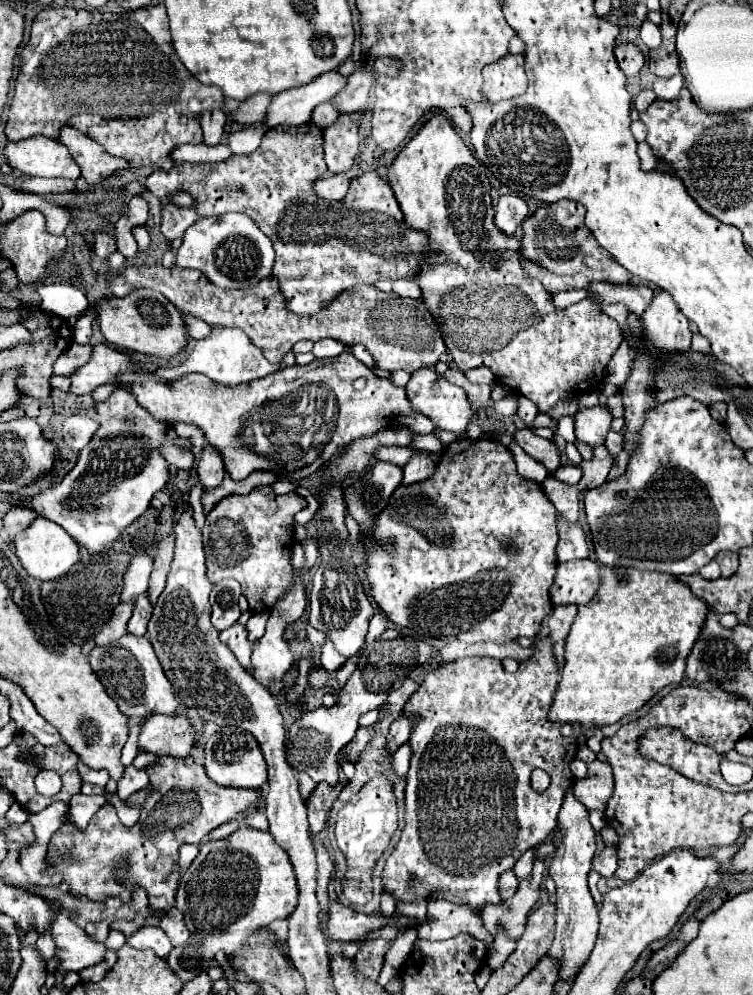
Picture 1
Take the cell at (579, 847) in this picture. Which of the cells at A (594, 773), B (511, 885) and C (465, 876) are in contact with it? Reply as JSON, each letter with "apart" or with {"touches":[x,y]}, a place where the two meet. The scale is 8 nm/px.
{"A":{"touches":[578,800]},"B":"apart","C":{"touches":[559,809]}}

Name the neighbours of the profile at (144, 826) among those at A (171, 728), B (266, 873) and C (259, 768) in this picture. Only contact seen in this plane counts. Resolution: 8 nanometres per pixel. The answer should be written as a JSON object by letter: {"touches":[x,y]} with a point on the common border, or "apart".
{"A":{"touches":[173,756]},"B":{"touches":[176,889]},"C":{"touches":[222,785]}}

